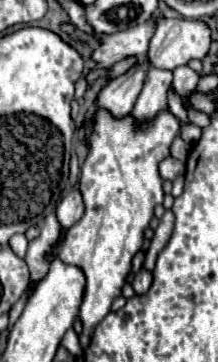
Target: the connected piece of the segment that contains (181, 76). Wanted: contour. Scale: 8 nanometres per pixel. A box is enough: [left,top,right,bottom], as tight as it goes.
[173,67,201,97]

